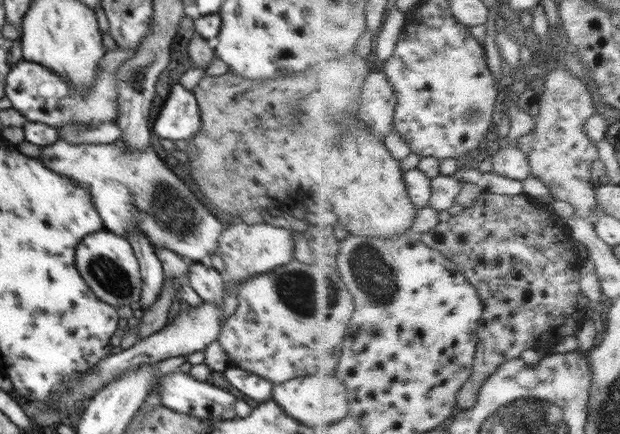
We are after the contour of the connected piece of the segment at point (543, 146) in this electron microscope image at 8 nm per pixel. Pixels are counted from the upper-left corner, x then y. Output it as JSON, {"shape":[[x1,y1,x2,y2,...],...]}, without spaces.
{"shape":[[550,68,545,72,546,89,542,95,537,95,535,100,540,107,536,120,536,130,522,136,517,141,517,146,528,153,532,163,532,176,538,177,552,189,554,199,571,203,576,209,576,216,580,215,587,219,592,211,596,212,599,207,599,184,594,179,594,163,600,159,598,142,595,142,588,135,586,125,588,119,596,114,596,105,593,93,584,80,576,74,564,69]]}

